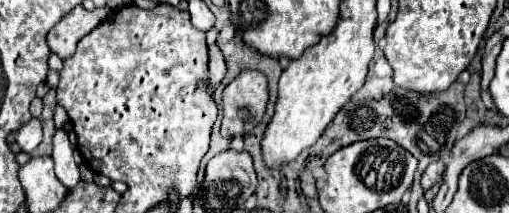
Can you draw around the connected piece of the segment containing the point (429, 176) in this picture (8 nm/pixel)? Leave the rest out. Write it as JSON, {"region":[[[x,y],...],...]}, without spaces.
{"region":[[[441,161],[431,163],[431,165],[425,169],[423,177],[421,177],[421,185],[423,185],[423,189],[427,191],[427,189],[431,189],[435,183],[439,183],[441,177],[443,177],[443,171],[445,171],[445,165],[443,165]]]}

